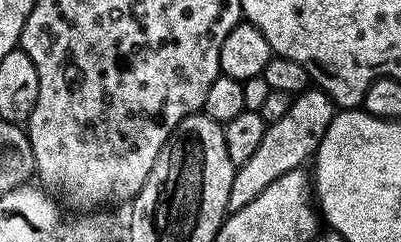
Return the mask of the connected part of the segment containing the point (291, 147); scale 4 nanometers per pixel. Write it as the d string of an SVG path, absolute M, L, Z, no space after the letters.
M306 89L299 95L292 96L287 113L279 121L268 124L265 128L263 142L255 149L255 154L236 168L233 174L231 194L228 197L230 212L235 212L250 204L271 182L283 173L304 168L317 154L319 145L327 133L335 114L332 97L320 89Z

